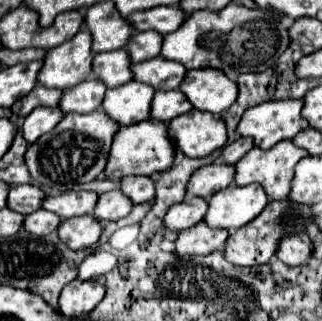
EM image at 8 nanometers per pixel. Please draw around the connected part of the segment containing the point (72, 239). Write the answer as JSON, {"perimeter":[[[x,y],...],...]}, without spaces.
{"perimeter":[[[75,216],[75,220],[63,220],[59,226],[59,238],[71,250],[91,248],[99,242],[103,232],[103,224],[95,220],[95,216]]]}

